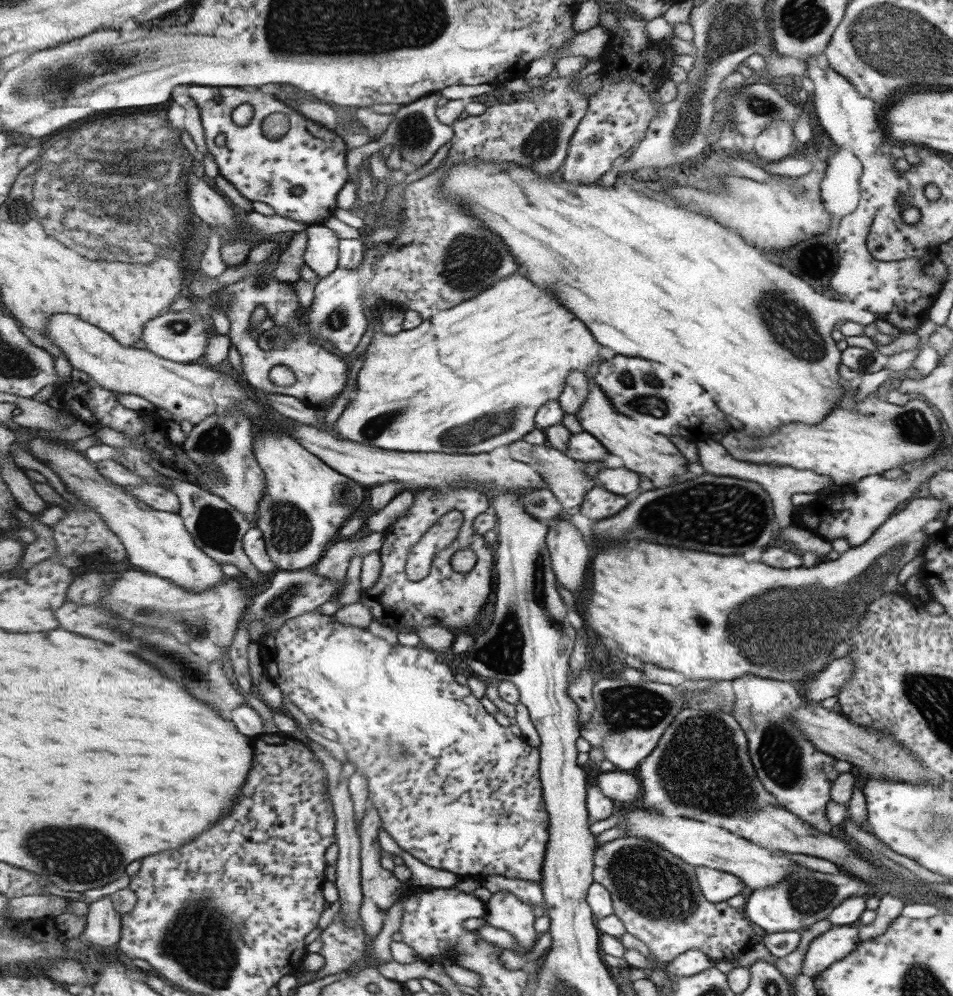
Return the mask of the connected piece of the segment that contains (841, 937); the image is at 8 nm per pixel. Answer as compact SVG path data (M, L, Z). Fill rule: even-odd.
M855 925L829 927L809 942L800 974L814 977L833 962L847 956L859 941Z

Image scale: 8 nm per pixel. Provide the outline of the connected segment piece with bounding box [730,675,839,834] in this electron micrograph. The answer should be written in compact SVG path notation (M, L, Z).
M743 675L734 678L730 685L735 696L731 715L747 732L751 740L751 760L755 760L755 776L764 789L775 797L776 804L810 824L815 830L828 834L831 825L824 815L829 799L829 787L837 778L832 756L815 748L790 722L790 712L805 699L800 689L782 680Z

